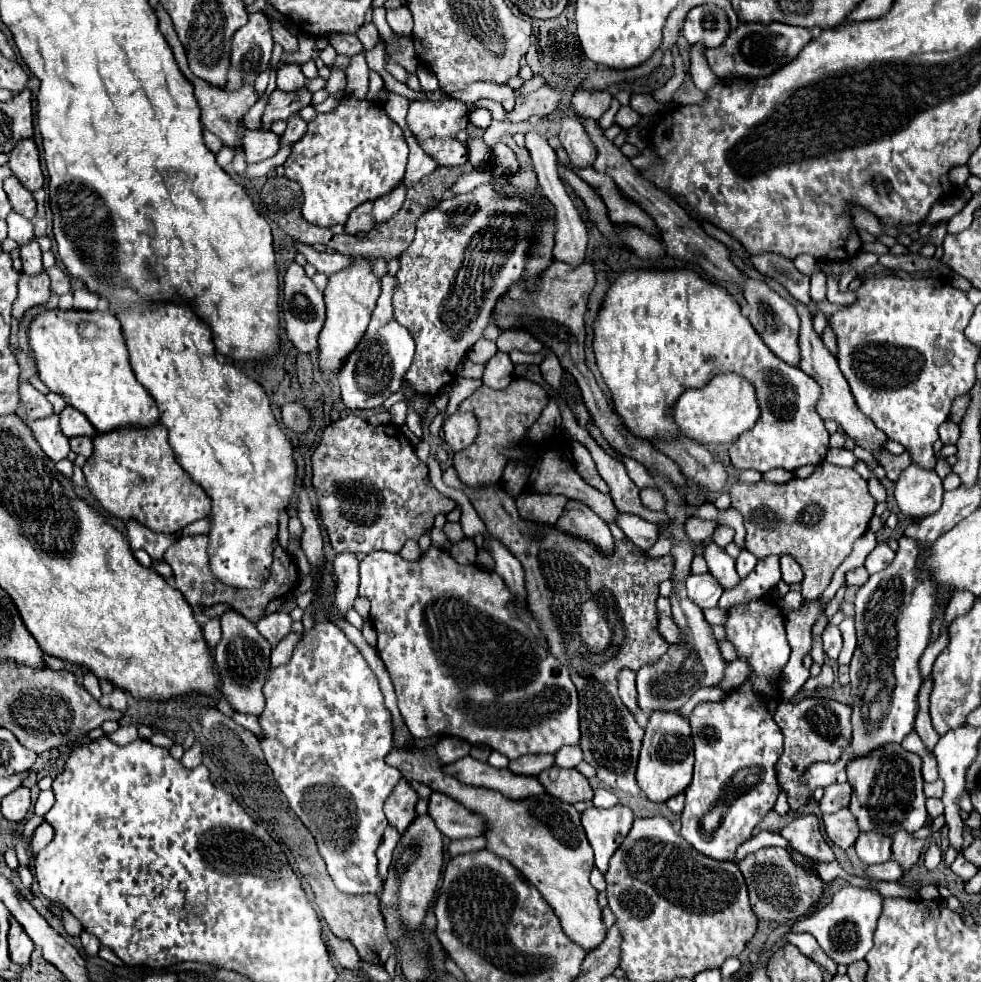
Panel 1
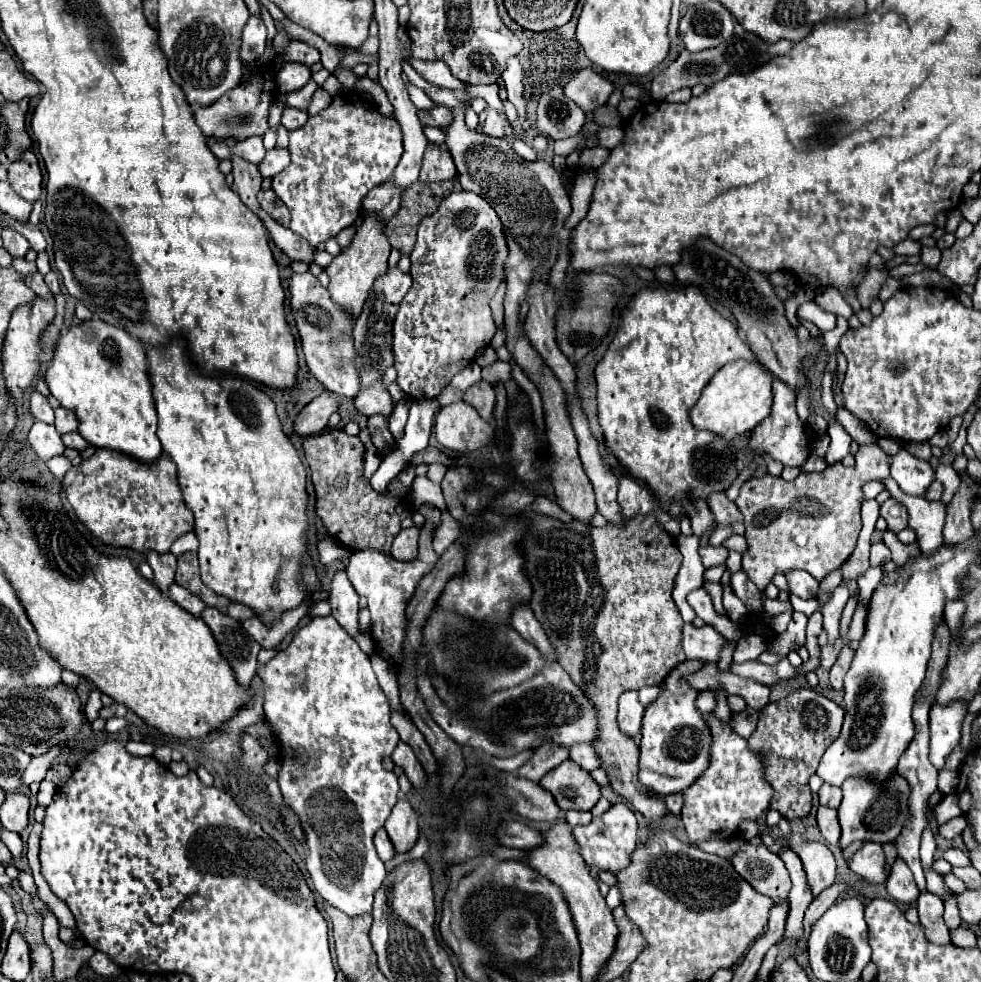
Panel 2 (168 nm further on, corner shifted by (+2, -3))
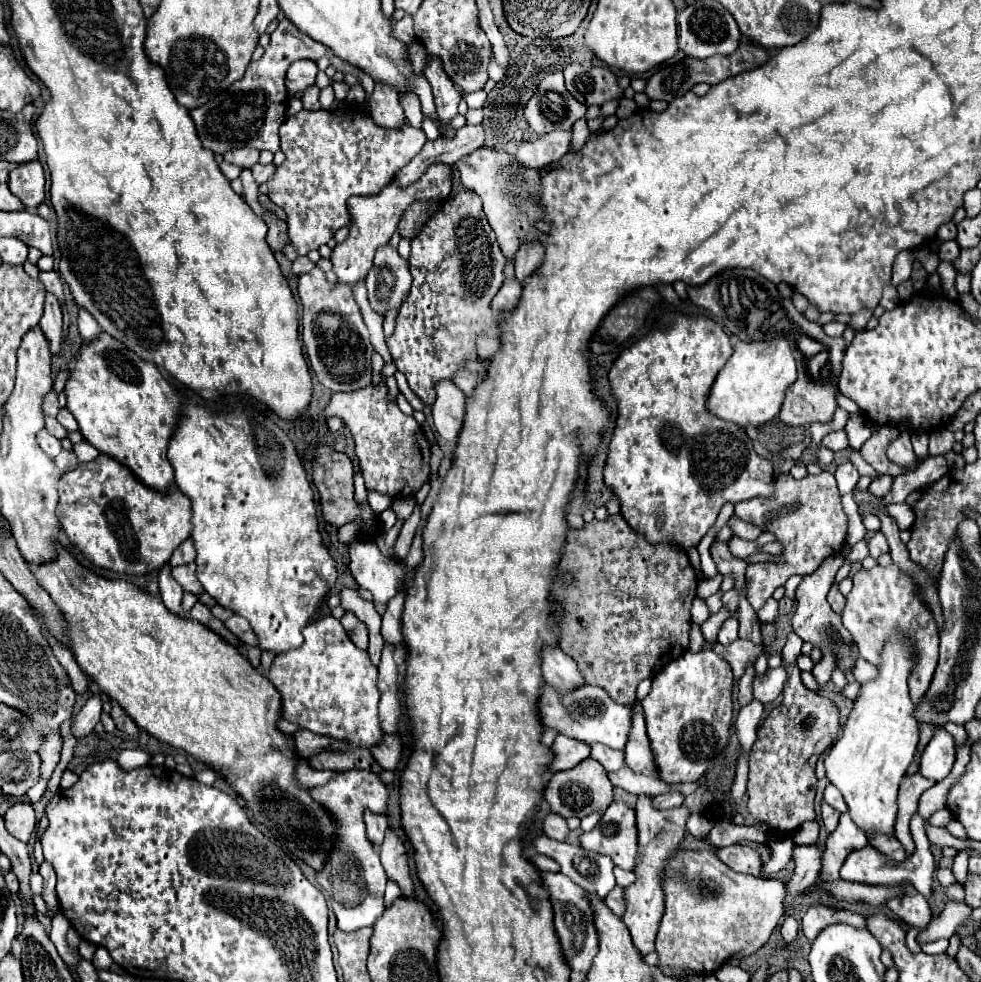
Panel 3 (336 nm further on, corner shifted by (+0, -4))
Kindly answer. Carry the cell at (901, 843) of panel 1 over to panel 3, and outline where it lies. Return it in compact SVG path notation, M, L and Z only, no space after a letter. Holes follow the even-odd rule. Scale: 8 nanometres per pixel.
M911 886L905 890L905 898L889 900L887 908L911 928L925 928L933 918L927 900Z

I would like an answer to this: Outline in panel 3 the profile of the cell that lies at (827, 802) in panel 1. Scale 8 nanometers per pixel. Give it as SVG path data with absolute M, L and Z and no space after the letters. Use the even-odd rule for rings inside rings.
M829 784L827 788L825 788L825 802L827 804L831 804L835 810L839 810L839 812L845 812L847 810L847 806L845 806L845 802L843 802L843 796L841 796L841 792L833 786L833 784Z

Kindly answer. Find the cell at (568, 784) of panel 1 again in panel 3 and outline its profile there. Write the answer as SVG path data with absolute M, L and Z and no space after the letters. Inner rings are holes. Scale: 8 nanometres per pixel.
M593 758L579 762L575 768L555 772L545 788L545 802L549 804L551 812L563 818L573 818L573 816L583 818L587 814L603 814L611 804L611 800L613 800L613 784L609 782L605 768Z

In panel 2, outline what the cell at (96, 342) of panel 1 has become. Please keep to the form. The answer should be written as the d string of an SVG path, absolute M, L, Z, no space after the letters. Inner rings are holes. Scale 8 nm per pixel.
M101 319L81 321L63 331L55 343L55 357L45 373L45 383L51 395L61 407L71 409L79 419L79 433L87 443L101 449L115 449L131 455L143 463L153 463L161 455L161 443L157 437L157 413L151 395L151 383L147 375L147 359L143 343L133 339L125 329L105 325Z

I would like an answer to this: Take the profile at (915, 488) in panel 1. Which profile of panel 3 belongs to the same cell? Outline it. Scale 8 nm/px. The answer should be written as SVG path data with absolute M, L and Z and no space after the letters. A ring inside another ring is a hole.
M901 432L889 446L887 446L887 458L899 466L915 466L917 458L909 440L909 432Z

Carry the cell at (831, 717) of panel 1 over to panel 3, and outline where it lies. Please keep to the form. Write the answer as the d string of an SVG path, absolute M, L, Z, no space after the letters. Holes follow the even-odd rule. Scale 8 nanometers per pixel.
M789 634L787 644L781 652L783 666L789 674L789 680L783 690L783 700L777 708L769 712L765 722L759 726L757 740L751 748L749 758L749 782L747 782L747 810L749 814L767 824L771 834L789 836L803 822L815 820L813 796L817 786L815 764L821 752L833 744L839 730L839 710L837 706L821 694L807 690L799 678L801 670L795 666L797 656L801 654L803 640L797 634Z

